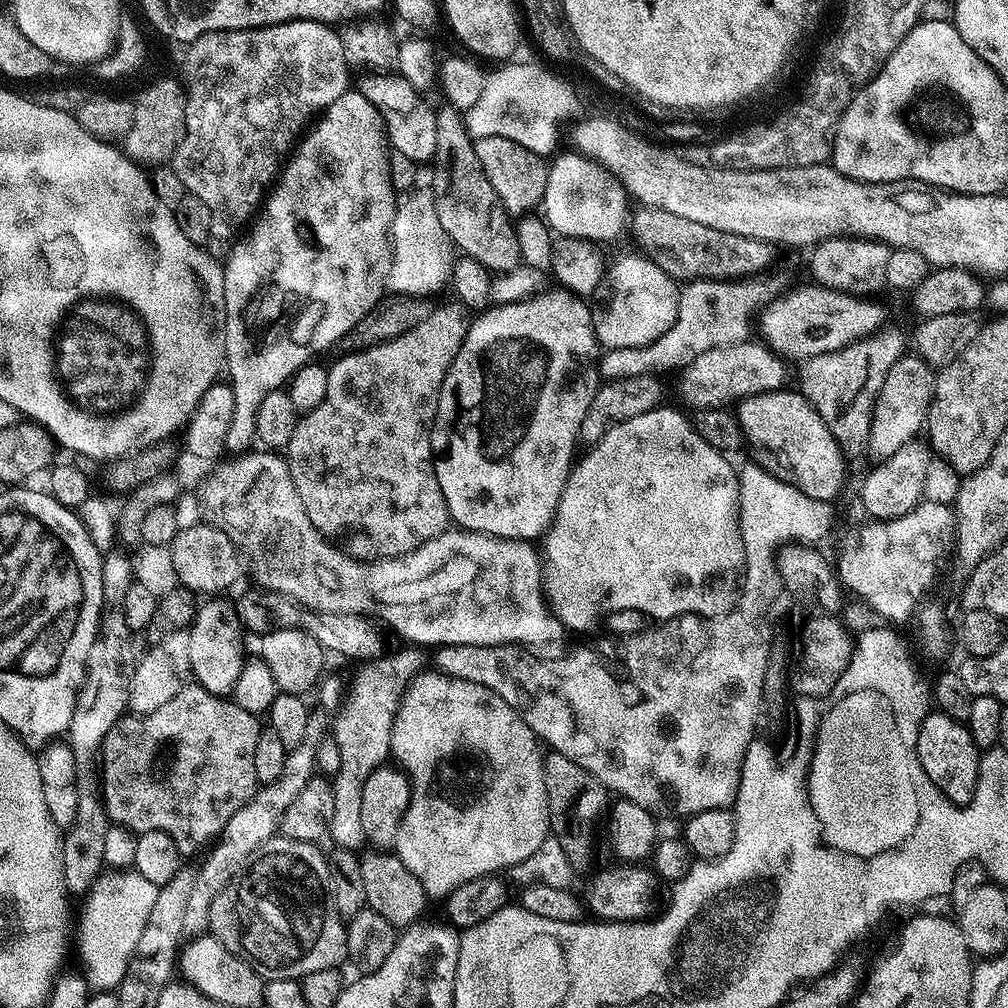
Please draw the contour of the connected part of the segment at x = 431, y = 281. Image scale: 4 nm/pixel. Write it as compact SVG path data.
M404 198L399 201L396 216L392 219L392 231L390 233L392 265L388 271L386 284L393 293L401 296L431 297L433 295L432 292L438 291L443 284L445 287L449 283L454 263L454 255L452 256L454 245L438 218L435 203L428 202L428 204L423 204L420 200L406 199L410 198Z

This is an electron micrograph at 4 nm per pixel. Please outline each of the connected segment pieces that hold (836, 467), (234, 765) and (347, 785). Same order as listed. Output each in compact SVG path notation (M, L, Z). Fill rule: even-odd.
M781 390L760 393L746 397L735 405L736 419L740 421L740 429L744 431L747 451L752 451L751 459L762 466L774 478L787 484L793 484L802 494L815 500L835 501L835 496L844 488L844 460L846 453L840 447L835 435L822 422L818 410L799 391Z
M195 682L189 683L178 694L174 694L174 698L170 698L170 702L166 702L166 706L160 706L158 710L150 714L145 716L125 714L121 716L118 723L110 730L110 734L106 734L104 745L100 747L98 753L100 788L104 791L102 803L109 821L113 825L127 828L133 834L149 832L150 830L170 834L170 838L174 838L174 846L180 851L181 857L188 858L188 856L200 851L203 853L219 837L226 822L230 822L230 818L234 818L234 814L238 814L250 802L252 795L258 791L256 775L254 774L254 756L255 751L258 750L258 740L262 731L260 723L262 723L261 717L242 710L242 706L238 706L231 699L210 694L203 686Z
M420 646L413 647L412 652L400 653L396 661L389 664L388 668L376 668L380 666L366 666L356 678L337 713L338 718L334 724L334 740L338 750L340 764L338 776L333 777L332 789L334 790L334 813L331 824L328 827L329 839L335 847L359 851L361 845L365 845L365 830L362 825L362 789L366 779L378 767L381 767L391 755L393 723L396 720L397 710L403 703L404 692L408 685L422 672L430 662L429 653Z

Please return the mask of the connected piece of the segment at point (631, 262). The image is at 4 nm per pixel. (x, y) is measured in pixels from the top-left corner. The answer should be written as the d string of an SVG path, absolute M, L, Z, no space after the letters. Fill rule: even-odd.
M643 254L624 256L606 272L608 301L604 308L592 313L592 325L596 338L605 349L642 348L662 338L676 320L680 305L677 281L667 276L661 268Z

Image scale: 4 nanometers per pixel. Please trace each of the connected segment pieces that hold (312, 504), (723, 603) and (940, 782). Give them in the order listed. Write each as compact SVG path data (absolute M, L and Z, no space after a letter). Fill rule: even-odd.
M451 302L442 308L435 307L430 318L414 330L402 334L393 340L367 348L361 352L351 351L344 354L336 365L328 368L328 381L326 382L326 398L322 400L322 406L318 406L312 412L305 412L296 421L294 438L290 438L286 449L288 469L294 478L294 486L298 490L298 498L302 498L302 506L306 506L306 514L310 514L310 522L319 530L326 540L332 541L341 552L347 552L355 560L391 560L405 556L407 552L413 552L418 546L422 546L427 540L434 540L446 531L450 524L446 498L442 498L442 486L438 486L434 453L432 451L432 425L436 418L440 391L444 375L450 370L458 350L468 333L470 316L459 303Z
M661 406L630 422L614 426L606 435L587 449L588 456L581 455L578 463L568 475L562 498L556 507L556 516L542 537L542 567L544 569L544 590L552 613L563 621L565 629L584 632L599 622L607 612L641 612L653 616L657 622L675 620L684 615L702 617L727 616L737 607L742 587L744 570L744 547L740 537L740 495L738 494L738 472L725 453L714 450L710 442L702 438L695 423L688 420L676 408Z
M939 710L929 711L927 718L920 721L916 753L918 762L922 762L922 770L926 770L928 783L935 791L958 805L972 801L980 777L982 752L969 734L967 723L960 723Z

